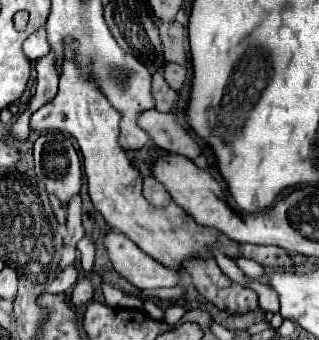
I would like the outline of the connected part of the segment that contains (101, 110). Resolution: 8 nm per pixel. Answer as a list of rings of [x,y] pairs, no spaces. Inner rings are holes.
[[[67,37],[65,39],[65,55],[63,55],[63,67],[61,67],[61,79],[59,79],[59,95],[49,101],[45,107],[41,107],[39,111],[35,111],[31,115],[31,129],[37,131],[67,131],[71,133],[77,143],[79,149],[83,151],[83,169],[85,169],[85,177],[87,177],[87,187],[89,187],[89,197],[95,205],[95,209],[105,217],[105,221],[109,223],[109,227],[121,231],[123,235],[127,235],[141,251],[145,251],[147,255],[151,255],[155,261],[171,267],[171,269],[179,269],[181,263],[189,257],[195,257],[195,253],[203,247],[217,247],[221,249],[225,255],[229,255],[231,259],[237,257],[249,257],[257,263],[261,263],[263,267],[289,267],[291,265],[291,257],[279,249],[279,247],[261,247],[261,245],[241,245],[235,243],[231,239],[227,239],[223,233],[219,233],[217,229],[211,227],[203,227],[197,221],[193,221],[193,217],[189,213],[185,213],[185,209],[181,209],[179,205],[175,205],[175,209],[171,207],[153,207],[141,193],[143,187],[143,175],[131,165],[129,157],[125,155],[123,147],[119,145],[119,133],[121,133],[121,115],[117,113],[117,109],[109,103],[109,99],[105,99],[103,91],[97,87],[93,75],[89,75],[89,71],[85,71],[81,65],[77,65],[77,43]]]

